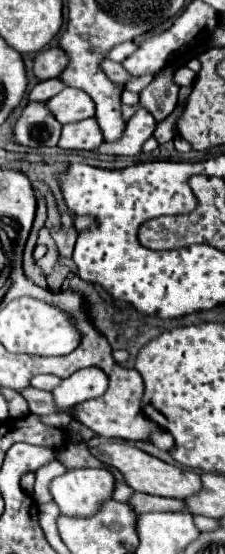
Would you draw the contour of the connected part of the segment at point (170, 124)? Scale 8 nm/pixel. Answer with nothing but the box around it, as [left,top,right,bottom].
[154,104,182,144]

